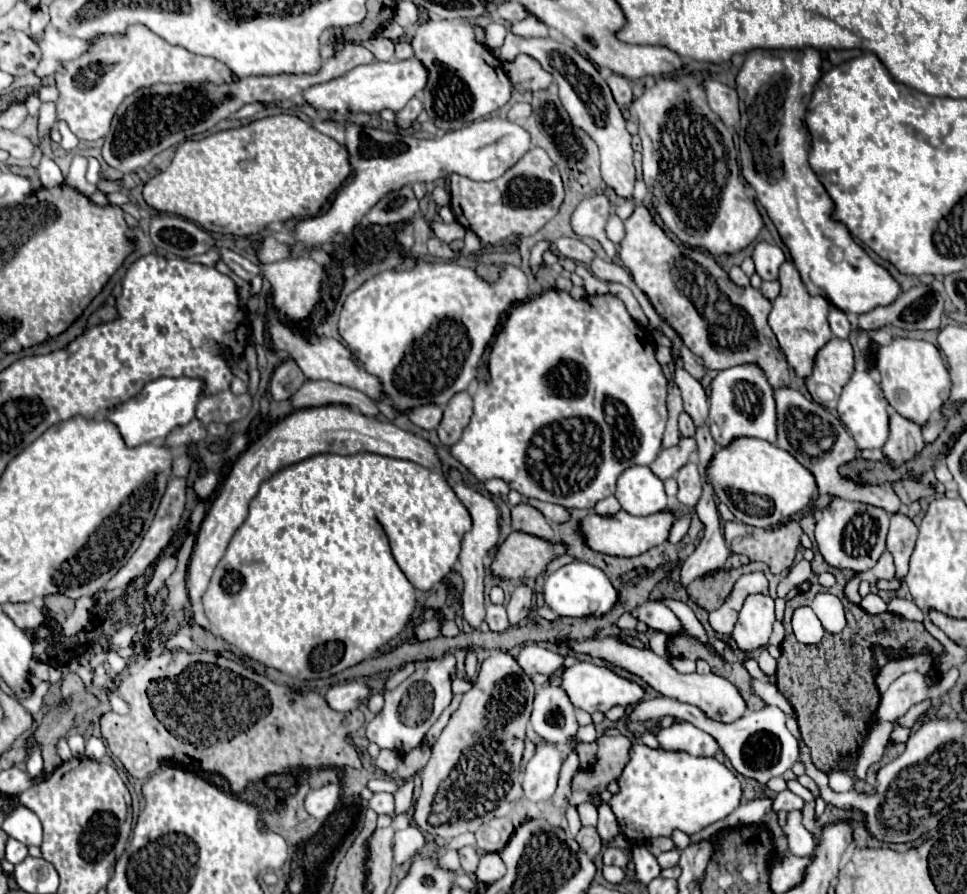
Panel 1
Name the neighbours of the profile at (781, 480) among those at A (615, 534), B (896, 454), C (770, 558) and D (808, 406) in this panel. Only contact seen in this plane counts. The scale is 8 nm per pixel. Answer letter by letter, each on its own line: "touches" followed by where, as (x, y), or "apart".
A: apart
B: apart
C: touches (759, 528)
D: touches (801, 465)

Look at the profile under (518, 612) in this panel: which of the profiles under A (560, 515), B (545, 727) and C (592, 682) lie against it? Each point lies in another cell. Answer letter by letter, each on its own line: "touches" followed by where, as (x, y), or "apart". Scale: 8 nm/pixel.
A: apart
B: apart
C: apart

